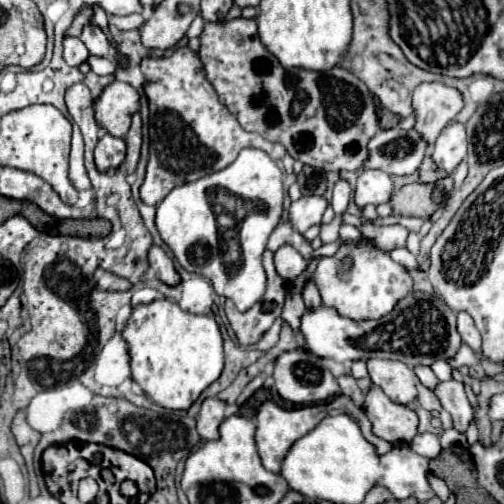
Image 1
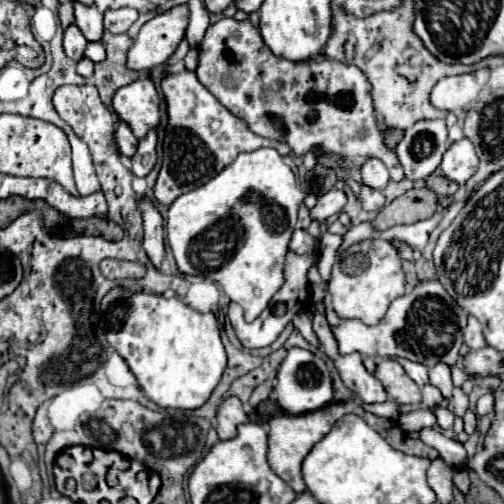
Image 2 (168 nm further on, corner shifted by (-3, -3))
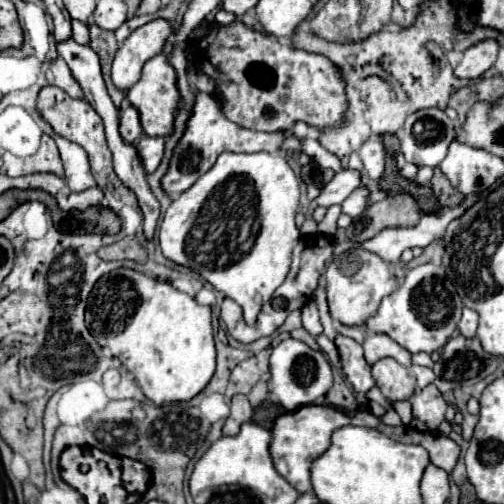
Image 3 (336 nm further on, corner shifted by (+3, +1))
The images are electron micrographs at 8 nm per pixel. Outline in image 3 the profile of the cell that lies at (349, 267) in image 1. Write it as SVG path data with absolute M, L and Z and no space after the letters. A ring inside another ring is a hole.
M360 247L350 249L338 261L338 257L326 269L326 291L330 315L342 325L364 325L366 319L376 315L382 297L390 295L398 287L396 275L390 271L390 265L380 259L376 253L364 251Z

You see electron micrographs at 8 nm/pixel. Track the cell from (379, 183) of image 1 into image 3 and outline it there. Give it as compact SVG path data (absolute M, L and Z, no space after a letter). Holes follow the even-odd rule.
M368 141L360 147L358 151L362 163L364 163L364 173L378 181L384 173L384 145L380 141Z

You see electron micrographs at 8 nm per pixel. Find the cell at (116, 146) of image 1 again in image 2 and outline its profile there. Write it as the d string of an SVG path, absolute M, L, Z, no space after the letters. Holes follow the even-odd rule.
M120 123L118 129L116 129L116 145L118 145L118 151L126 157L132 157L136 153L136 147L138 147L138 139L134 137L134 133L130 131L130 125L128 123Z

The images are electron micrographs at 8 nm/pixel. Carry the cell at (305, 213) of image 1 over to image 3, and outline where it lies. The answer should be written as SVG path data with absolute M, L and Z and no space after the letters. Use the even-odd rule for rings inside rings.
M344 169L338 175L334 175L334 179L314 199L314 203L320 207L340 205L358 185L360 185L360 173L352 169Z

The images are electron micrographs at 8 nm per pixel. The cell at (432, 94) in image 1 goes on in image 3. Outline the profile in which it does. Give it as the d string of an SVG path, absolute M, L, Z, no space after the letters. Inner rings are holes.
M482 41L470 49L464 51L464 57L460 65L454 69L454 75L458 79L478 79L482 77L496 61L498 55L498 43L496 41Z

